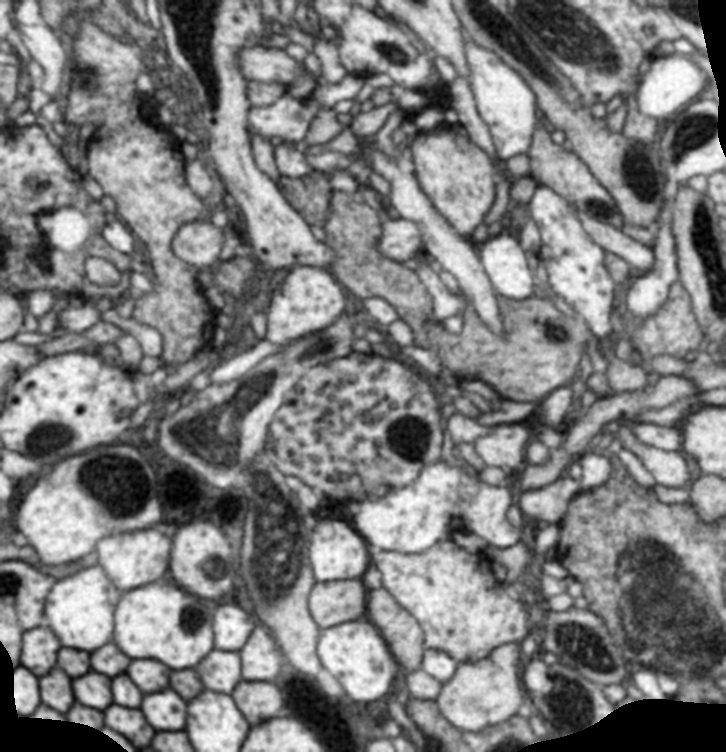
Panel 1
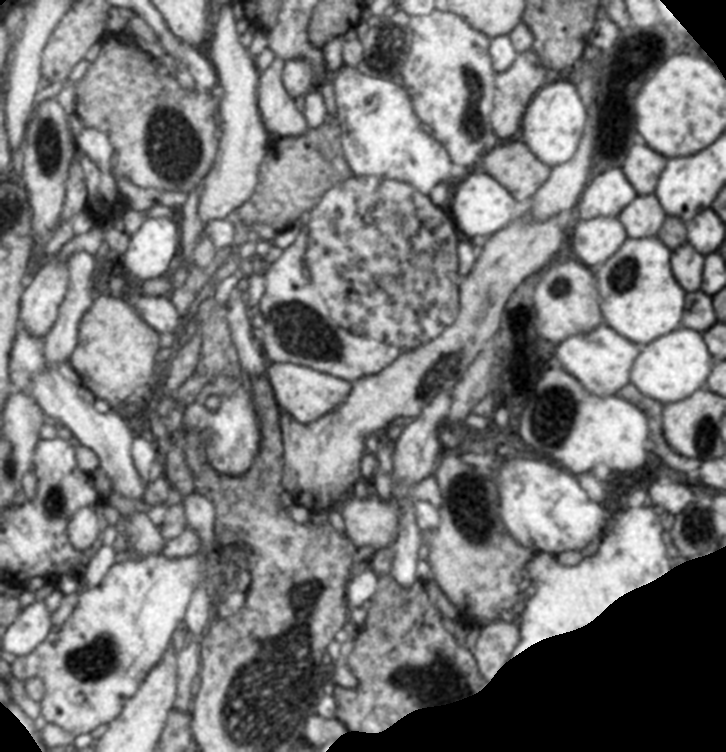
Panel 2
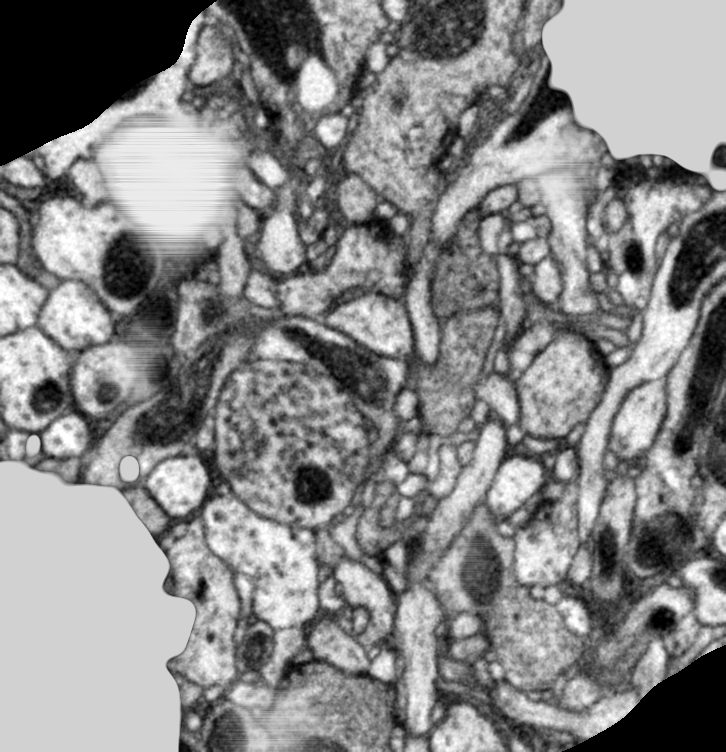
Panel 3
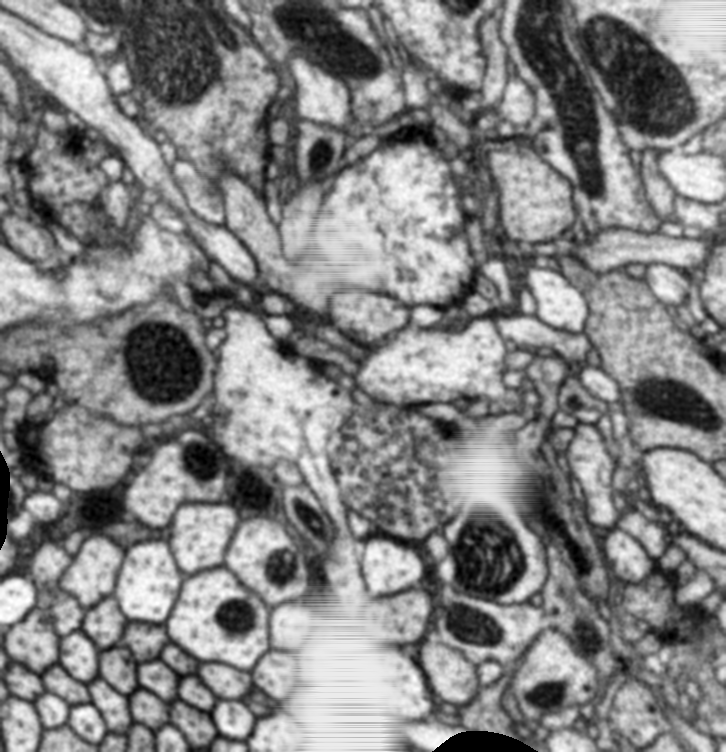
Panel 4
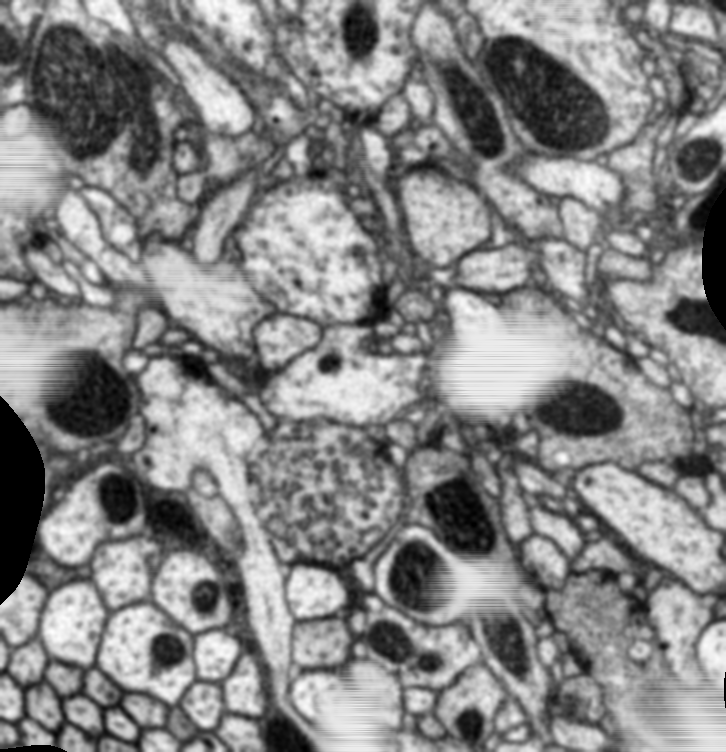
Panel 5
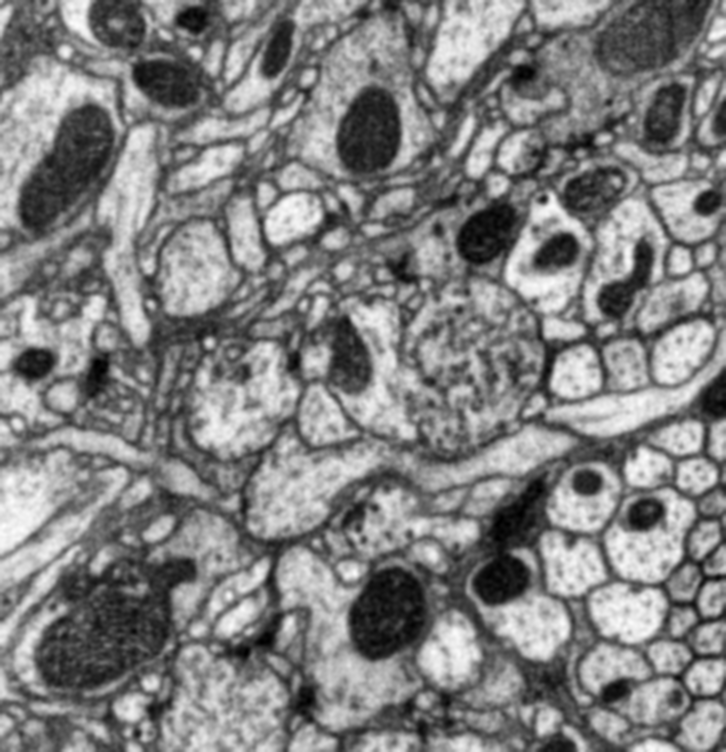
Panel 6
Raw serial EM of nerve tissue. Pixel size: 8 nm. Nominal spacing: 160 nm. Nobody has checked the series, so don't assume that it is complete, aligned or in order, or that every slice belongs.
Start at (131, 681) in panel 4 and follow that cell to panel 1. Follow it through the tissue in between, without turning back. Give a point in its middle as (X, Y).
(55, 687)

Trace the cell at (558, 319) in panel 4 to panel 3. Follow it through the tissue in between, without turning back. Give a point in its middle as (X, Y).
(518, 478)

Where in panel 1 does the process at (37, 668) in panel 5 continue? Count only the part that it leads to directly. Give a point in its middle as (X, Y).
(41, 648)

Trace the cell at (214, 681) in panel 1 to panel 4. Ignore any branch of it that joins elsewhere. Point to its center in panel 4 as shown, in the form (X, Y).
(276, 676)

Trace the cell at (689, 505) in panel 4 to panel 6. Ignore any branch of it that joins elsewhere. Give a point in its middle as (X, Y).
(477, 19)

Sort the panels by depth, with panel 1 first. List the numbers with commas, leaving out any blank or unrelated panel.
1, 3, 2, 6, 5, 4

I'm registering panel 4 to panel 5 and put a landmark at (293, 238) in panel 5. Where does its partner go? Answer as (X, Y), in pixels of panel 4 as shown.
(379, 213)

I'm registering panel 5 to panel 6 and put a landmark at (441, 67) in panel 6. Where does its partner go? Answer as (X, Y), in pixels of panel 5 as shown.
(625, 481)

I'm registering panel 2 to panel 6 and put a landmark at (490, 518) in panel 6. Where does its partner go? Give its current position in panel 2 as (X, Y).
(499, 371)

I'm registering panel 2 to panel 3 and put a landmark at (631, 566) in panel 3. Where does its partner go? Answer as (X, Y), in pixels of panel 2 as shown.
(24, 176)

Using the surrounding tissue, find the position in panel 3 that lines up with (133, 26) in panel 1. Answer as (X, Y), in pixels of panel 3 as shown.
(524, 41)

